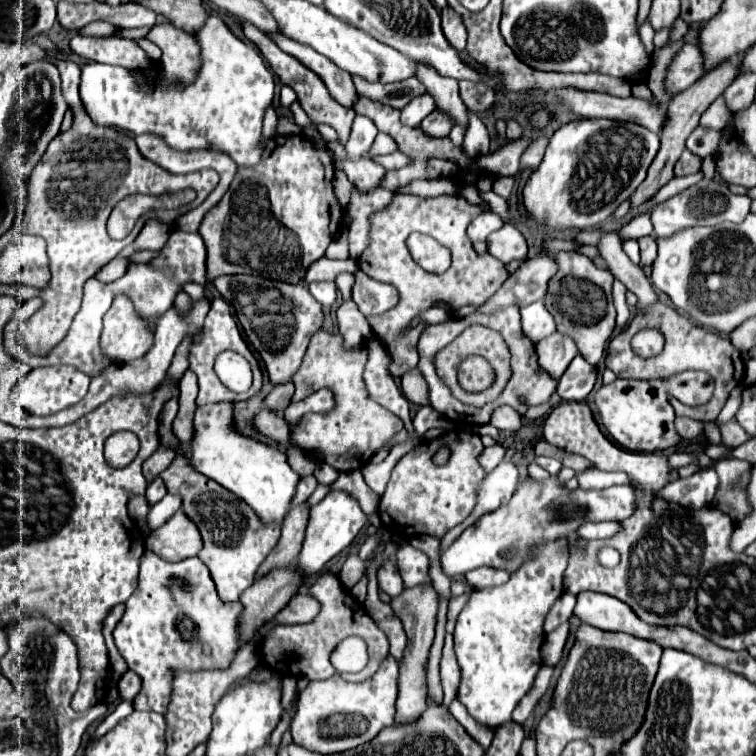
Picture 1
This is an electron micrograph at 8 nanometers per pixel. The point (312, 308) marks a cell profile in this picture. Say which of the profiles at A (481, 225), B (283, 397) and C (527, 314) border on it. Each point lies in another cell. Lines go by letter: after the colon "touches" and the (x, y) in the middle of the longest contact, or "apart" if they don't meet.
A: apart
B: touches (282, 383)
C: apart

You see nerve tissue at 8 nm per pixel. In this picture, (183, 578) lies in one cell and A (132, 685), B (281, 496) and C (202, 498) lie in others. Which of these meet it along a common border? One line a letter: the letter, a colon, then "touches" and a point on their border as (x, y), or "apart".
A: touches (140, 681)
B: apart
C: touches (214, 582)

